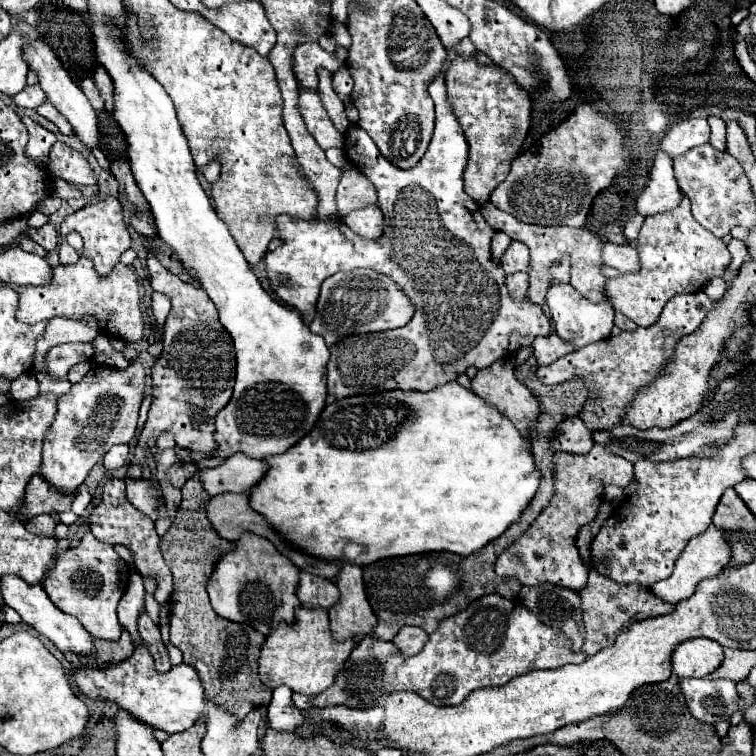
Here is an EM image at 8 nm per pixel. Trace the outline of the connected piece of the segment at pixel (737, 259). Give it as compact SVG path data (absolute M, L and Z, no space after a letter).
M731 240L729 242L729 252L731 252L731 256L733 256L733 262L729 264L729 268L727 268L727 274L725 274L725 282L729 284L729 280L733 278L733 274L737 274L737 270L739 270L739 266L747 260L747 256L749 256L749 252L747 252L747 246L741 242L741 240Z

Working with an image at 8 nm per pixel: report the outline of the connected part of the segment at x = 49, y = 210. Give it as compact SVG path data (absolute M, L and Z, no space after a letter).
M49 196L47 200L44 200L39 206L38 211L41 213L50 216L55 213L61 206L62 199L56 196Z

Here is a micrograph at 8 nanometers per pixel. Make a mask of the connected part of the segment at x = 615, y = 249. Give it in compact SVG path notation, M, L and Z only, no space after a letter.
M605 242L603 244L603 252L601 252L601 258L607 266L613 266L621 272L633 272L637 270L637 252L635 248L631 248L629 244L611 244L611 242Z

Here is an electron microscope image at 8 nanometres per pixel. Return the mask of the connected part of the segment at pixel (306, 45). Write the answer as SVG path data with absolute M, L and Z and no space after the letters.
M301 36L301 42L295 48L295 76L303 86L317 88L317 68L327 68L335 72L341 64L339 60L325 52L317 42L309 40L309 36Z

